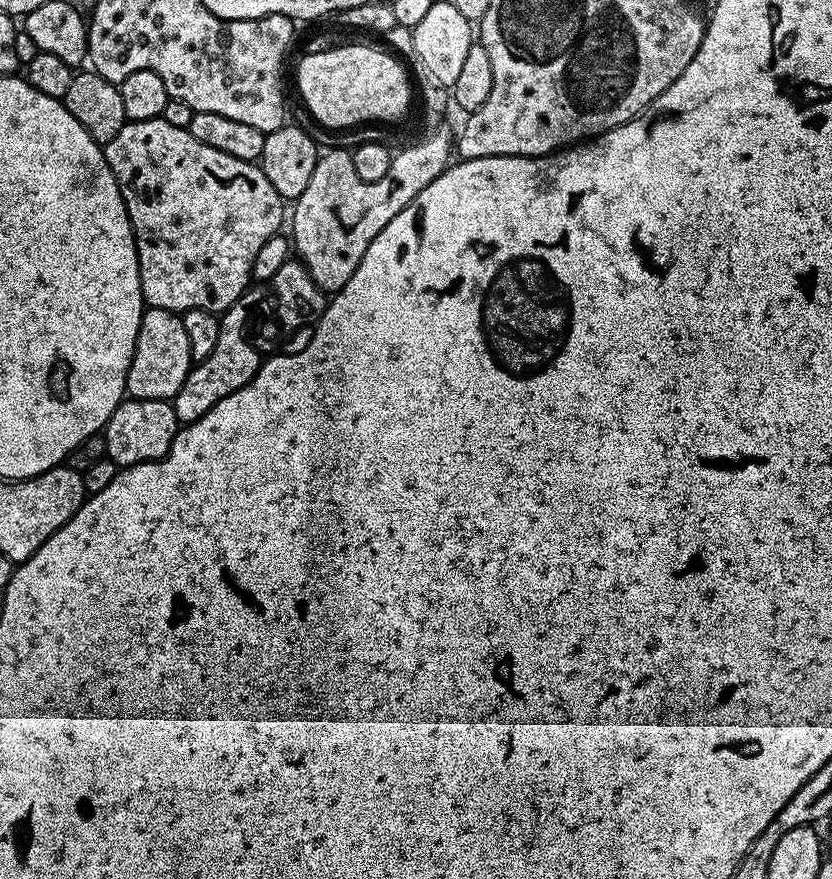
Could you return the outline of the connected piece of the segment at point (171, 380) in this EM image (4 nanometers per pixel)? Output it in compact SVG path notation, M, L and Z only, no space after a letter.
M145 307L142 322L138 326L138 338L134 346L134 358L126 378L127 395L133 400L176 399L188 371L194 367L190 354L190 338L186 338L186 326L177 313L161 308Z

